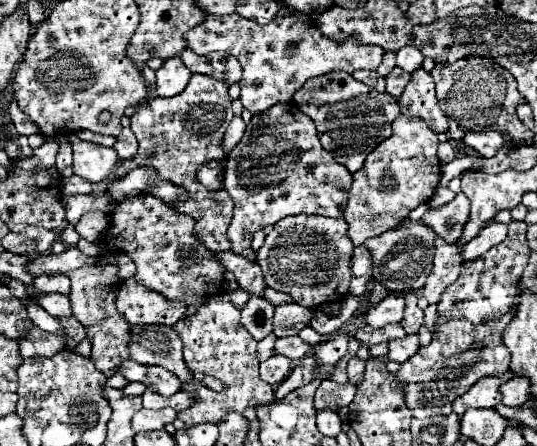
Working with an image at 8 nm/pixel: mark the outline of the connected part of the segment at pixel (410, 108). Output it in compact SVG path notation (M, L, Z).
M425 69L411 73L411 81L399 97L401 113L407 117L421 117L435 133L447 131L447 117L437 105L435 83Z

